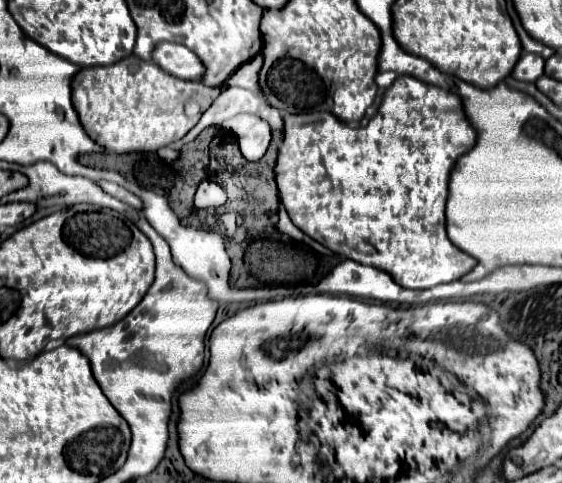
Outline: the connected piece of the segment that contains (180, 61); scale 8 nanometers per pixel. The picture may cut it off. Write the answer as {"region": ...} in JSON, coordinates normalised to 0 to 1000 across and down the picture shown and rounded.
{"region":[[[279,89],[272,101],[272,130],[301,155],[329,168],[358,168],[361,159],[361,130],[343,106],[319,89]]]}

